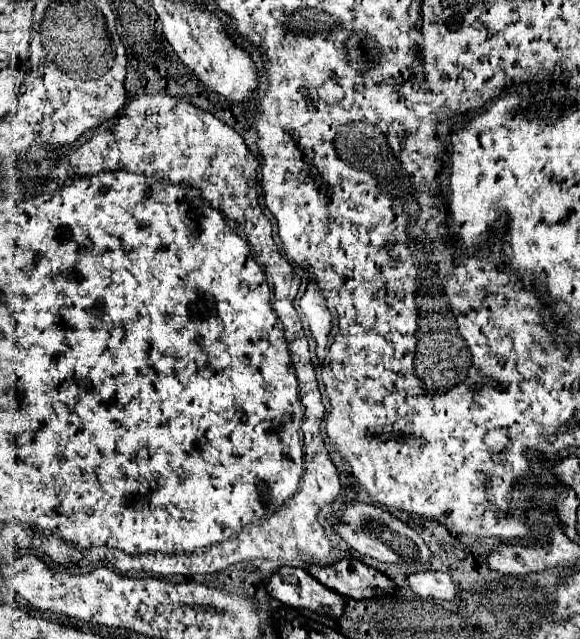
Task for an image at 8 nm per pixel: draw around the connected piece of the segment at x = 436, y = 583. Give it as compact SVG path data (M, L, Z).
M418 571L406 577L410 589L424 599L456 599L460 595L458 587L450 581L448 573L442 571Z

